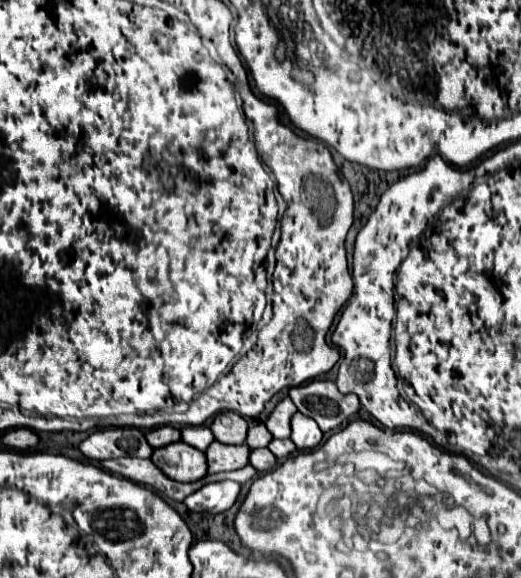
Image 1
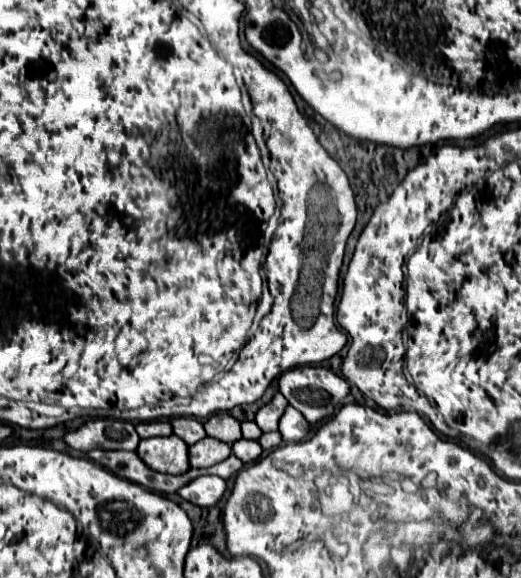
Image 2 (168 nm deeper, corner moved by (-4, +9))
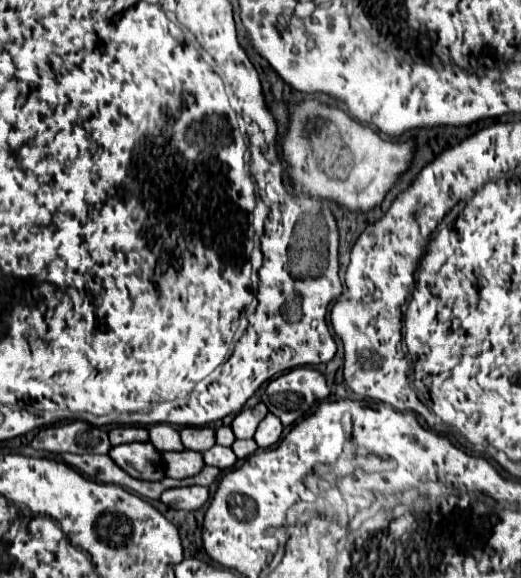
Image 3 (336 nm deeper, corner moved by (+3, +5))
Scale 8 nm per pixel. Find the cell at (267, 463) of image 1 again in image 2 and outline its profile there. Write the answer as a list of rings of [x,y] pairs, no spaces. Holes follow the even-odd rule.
[[[238,440],[232,444],[232,454],[238,456],[244,464],[250,464],[262,456],[262,446],[258,440]]]

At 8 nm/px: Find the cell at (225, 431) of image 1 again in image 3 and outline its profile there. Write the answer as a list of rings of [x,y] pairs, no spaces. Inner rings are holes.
[[[185,426],[179,430],[181,434],[181,442],[185,450],[193,450],[193,452],[205,452],[211,446],[215,446],[213,440],[213,428],[205,426],[205,428],[195,428],[195,426]]]

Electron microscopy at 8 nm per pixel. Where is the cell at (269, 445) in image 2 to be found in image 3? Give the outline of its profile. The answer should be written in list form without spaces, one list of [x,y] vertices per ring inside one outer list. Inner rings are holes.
[[[235,440],[231,450],[237,454],[239,460],[243,460],[243,458],[251,456],[253,452],[257,452],[257,444],[253,440]]]

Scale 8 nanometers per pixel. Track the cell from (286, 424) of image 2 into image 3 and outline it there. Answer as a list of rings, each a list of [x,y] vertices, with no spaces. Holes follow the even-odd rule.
[[[267,414],[267,416],[261,420],[261,424],[257,426],[257,432],[255,432],[253,440],[257,442],[259,448],[271,448],[273,444],[279,442],[281,432],[283,432],[281,422],[279,422],[273,414]]]

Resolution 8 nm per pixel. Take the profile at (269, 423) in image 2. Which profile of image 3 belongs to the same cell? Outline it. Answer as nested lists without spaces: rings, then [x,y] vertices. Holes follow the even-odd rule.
[[[259,402],[255,408],[243,408],[231,422],[235,438],[253,438],[259,422],[267,416],[267,406]]]

